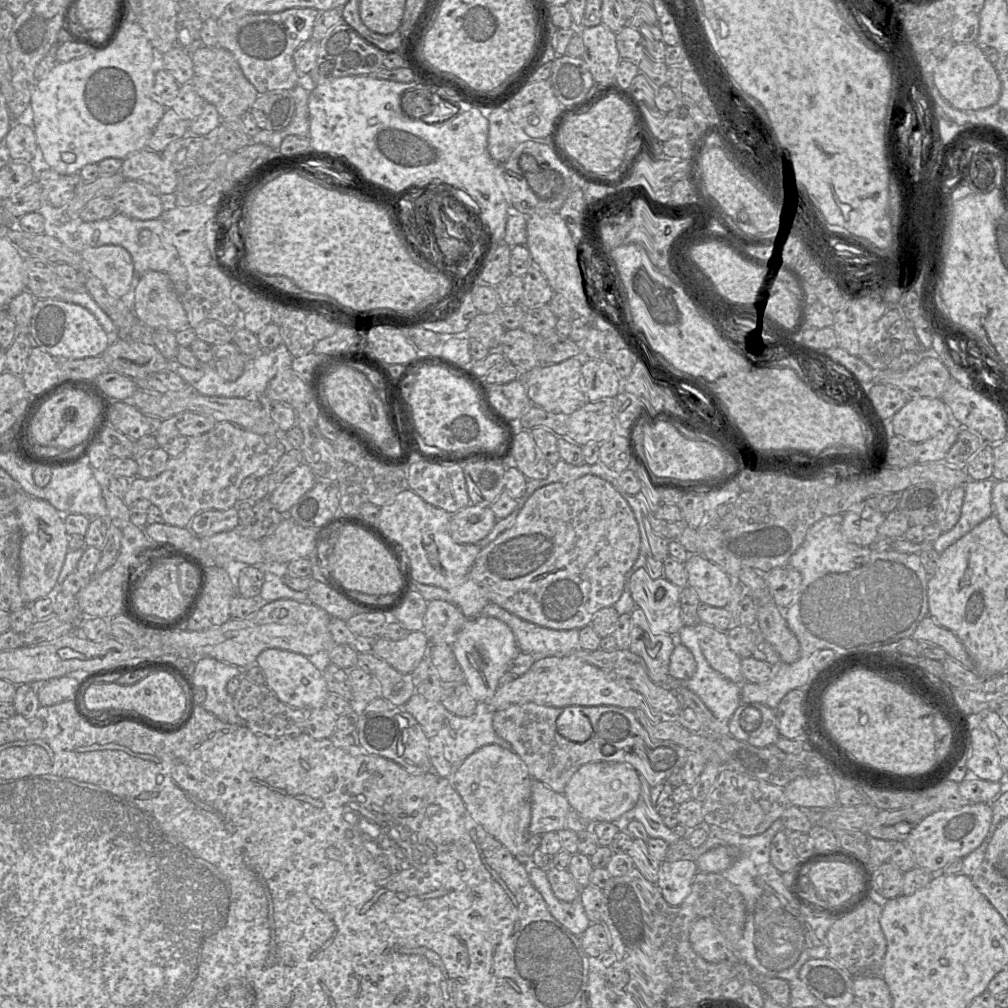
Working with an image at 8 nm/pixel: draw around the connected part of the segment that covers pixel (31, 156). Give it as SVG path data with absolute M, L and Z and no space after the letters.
M14 122L3 140L12 161L27 161L35 172L35 180L40 171L50 169L38 147L33 127Z

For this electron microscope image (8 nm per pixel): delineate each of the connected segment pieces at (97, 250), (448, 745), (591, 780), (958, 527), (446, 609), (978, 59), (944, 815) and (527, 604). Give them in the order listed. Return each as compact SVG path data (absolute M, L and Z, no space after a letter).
M103 245L98 247L84 247L78 252L88 264L92 275L97 277L106 291L115 297L126 298L126 294L133 289L134 266L130 253L118 245Z
M415 693L403 708L416 719L423 729L428 740L431 772L440 777L450 779L469 755L486 745L493 744L510 749L509 743L495 733L492 725L494 712L485 705L479 704L476 712L469 717L459 717L446 710L440 702L429 701Z
M592 762L581 766L574 773L563 795L572 810L590 822L616 822L641 800L642 786L637 770L630 764Z
M992 478L985 480L968 480L964 485L964 501L961 515L955 526L942 534L932 544L938 553L970 532L979 523L993 515L992 489L996 481Z
M432 600L427 604L422 631L431 645L452 645L467 622L451 602Z
M955 43L934 70L934 83L940 95L954 108L978 110L994 105L1001 94L1001 82L995 67L974 43Z
M972 803L957 809L934 812L923 818L904 841L912 851L916 865L930 873L939 873L955 859L963 859L987 837L992 823L989 803Z
M587 474L568 483L551 483L537 489L522 506L513 526L480 549L471 568L471 579L489 602L523 620L554 630L581 629L590 625L598 610L613 606L620 599L624 589L627 588L626 574L638 559L640 548L641 538L638 522L628 502L609 482L598 476Z

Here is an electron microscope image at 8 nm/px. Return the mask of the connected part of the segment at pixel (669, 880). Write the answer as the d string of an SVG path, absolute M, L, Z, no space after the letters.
M664 861L660 866L656 886L668 904L678 906L691 893L692 882L698 872L696 861Z

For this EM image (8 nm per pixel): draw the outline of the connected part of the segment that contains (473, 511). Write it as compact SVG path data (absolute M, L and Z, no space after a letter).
M469 505L451 515L450 535L459 544L477 544L496 524L490 506Z

